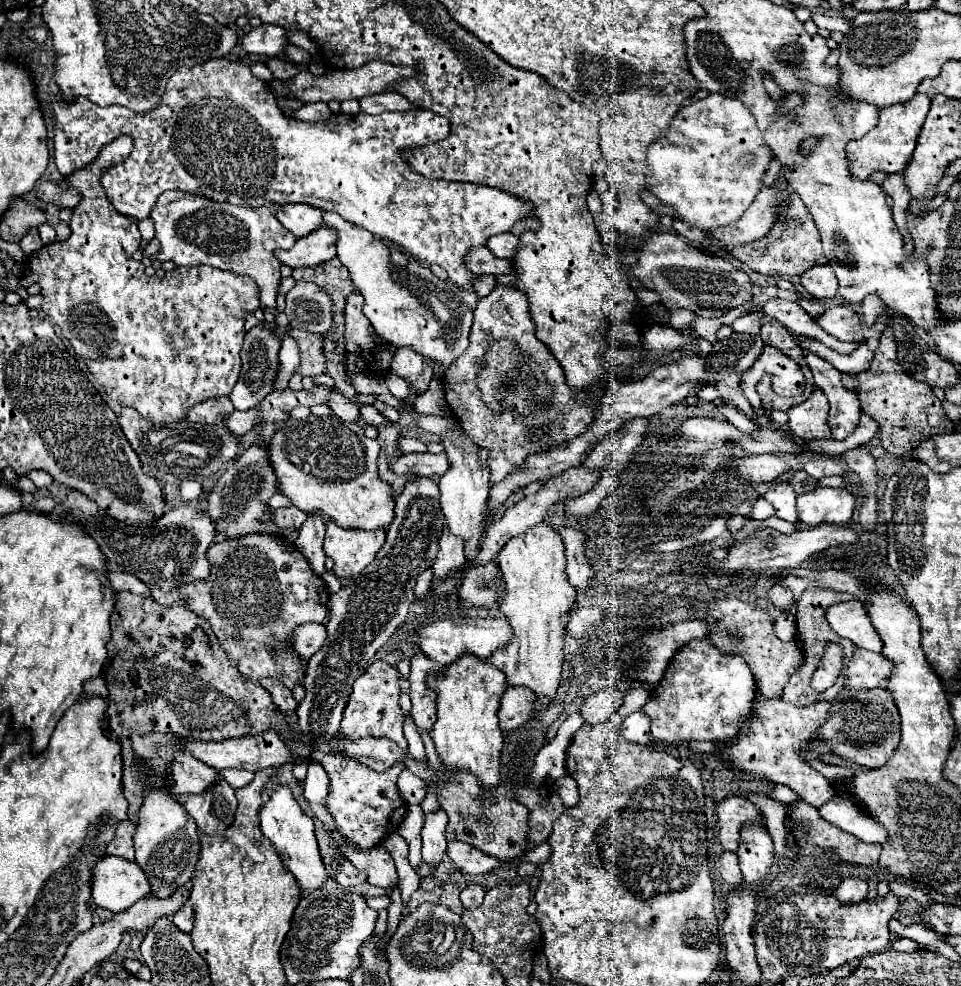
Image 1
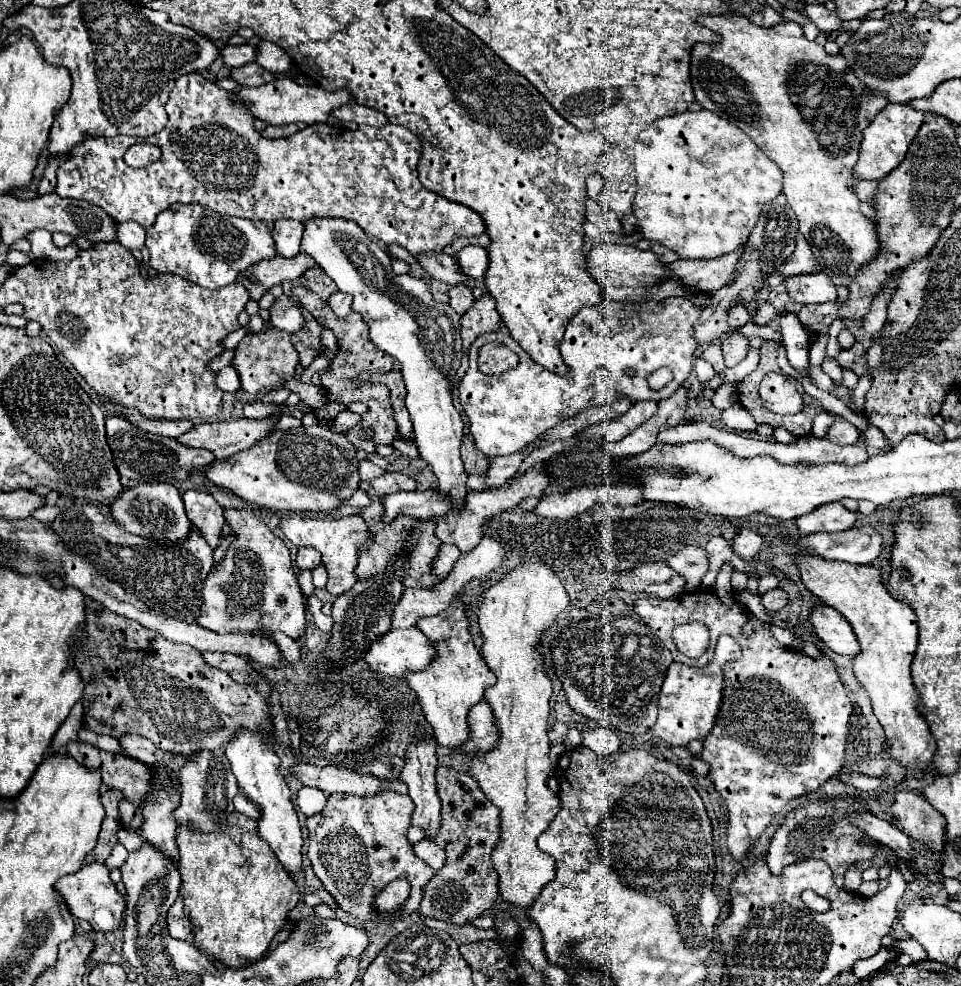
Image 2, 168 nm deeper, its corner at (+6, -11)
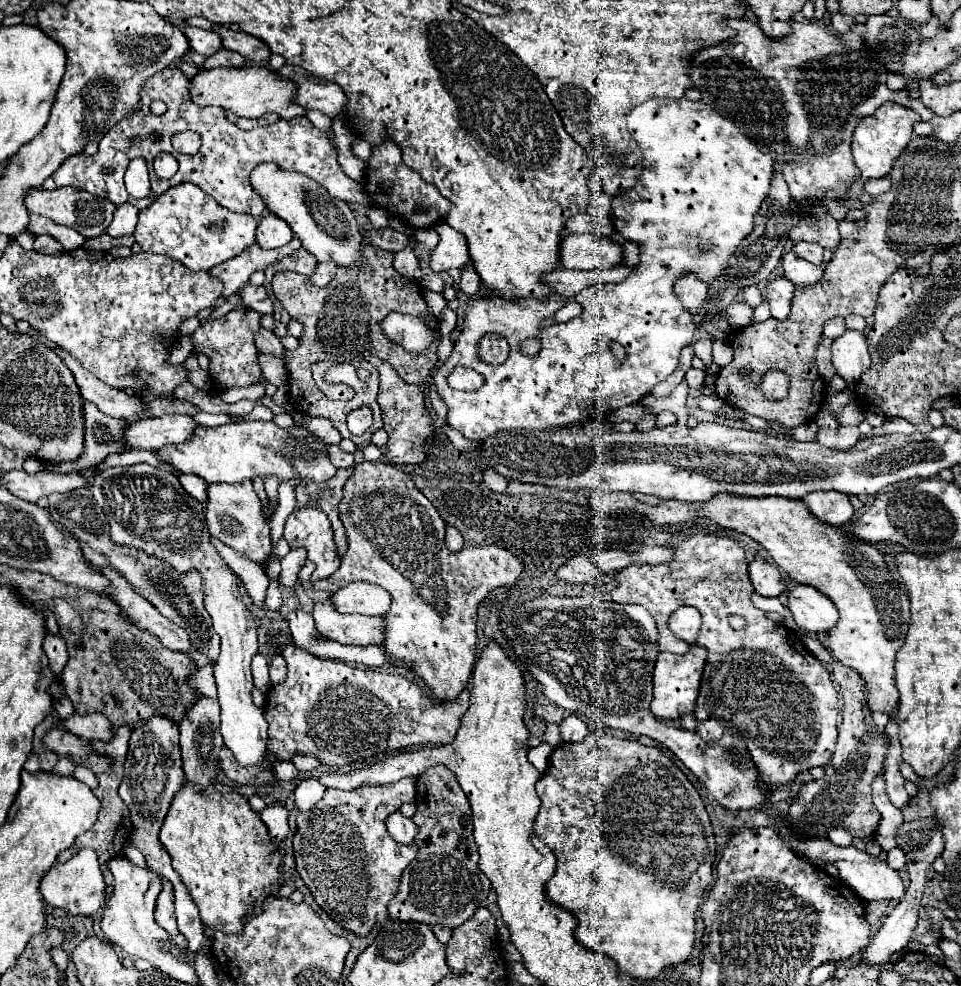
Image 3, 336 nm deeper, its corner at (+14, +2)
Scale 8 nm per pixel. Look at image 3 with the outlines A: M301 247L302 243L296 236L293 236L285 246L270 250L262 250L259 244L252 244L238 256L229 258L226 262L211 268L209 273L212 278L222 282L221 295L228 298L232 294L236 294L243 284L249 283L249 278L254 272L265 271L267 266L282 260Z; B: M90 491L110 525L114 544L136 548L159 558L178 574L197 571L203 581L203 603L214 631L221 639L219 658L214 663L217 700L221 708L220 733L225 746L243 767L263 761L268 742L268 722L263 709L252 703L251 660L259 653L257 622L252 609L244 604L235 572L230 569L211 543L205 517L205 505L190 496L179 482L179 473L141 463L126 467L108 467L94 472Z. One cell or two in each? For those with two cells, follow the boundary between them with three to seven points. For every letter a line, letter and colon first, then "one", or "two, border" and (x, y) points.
A: one
B: one

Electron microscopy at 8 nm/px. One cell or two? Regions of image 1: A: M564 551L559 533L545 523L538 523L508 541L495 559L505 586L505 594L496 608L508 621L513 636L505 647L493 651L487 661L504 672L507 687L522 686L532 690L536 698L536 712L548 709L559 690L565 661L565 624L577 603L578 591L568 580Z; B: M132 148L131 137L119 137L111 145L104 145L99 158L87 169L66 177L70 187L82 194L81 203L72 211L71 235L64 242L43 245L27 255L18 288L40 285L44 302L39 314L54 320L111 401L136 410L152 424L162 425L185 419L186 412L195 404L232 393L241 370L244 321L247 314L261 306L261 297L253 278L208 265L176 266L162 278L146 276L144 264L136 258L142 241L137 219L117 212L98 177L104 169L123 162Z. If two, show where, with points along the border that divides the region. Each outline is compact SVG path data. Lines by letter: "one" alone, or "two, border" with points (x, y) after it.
A: one
B: one

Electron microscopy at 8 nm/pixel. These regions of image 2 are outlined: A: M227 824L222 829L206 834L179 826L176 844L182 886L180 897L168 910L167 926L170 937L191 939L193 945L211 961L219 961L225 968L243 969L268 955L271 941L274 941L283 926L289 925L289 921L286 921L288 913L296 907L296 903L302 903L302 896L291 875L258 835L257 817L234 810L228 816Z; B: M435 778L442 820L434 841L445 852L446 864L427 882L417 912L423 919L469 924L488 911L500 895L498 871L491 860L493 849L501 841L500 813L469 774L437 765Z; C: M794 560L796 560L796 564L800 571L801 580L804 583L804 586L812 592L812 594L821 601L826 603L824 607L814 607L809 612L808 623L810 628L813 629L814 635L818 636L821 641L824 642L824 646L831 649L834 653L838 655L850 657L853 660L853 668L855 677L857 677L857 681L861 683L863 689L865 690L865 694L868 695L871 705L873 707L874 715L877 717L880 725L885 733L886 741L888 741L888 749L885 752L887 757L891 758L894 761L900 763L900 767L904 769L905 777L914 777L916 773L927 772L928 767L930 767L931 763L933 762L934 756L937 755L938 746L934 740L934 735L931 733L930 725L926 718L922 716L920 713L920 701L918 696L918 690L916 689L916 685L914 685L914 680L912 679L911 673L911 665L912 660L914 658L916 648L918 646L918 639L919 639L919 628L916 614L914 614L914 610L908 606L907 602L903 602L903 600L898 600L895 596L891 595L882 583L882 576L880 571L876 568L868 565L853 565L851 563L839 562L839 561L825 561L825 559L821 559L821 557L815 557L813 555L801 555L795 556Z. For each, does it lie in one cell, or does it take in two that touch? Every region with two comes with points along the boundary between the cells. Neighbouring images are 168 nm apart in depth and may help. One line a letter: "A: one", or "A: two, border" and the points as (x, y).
A: two, border (180, 897), (182, 908), (192, 926), (191, 938)
B: one
C: two, border (826, 606), (829, 605), (835, 608), (853, 630), (859, 645), (859, 652), (853, 660)

